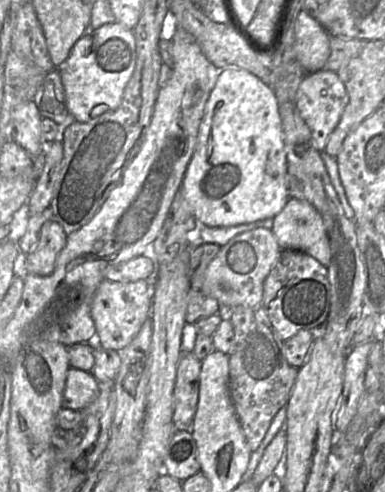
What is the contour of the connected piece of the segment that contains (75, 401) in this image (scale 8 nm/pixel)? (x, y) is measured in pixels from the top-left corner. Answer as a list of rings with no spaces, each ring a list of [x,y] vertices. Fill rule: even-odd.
[[[71,368],[67,372],[62,406],[81,410],[90,405],[99,395],[100,384],[91,372]]]

